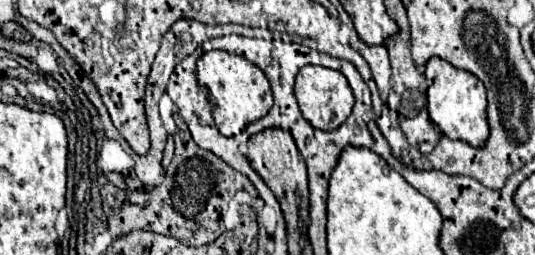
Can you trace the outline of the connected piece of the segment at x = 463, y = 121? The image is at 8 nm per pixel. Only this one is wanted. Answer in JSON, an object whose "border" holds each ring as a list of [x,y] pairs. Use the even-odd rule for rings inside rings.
{"border":[[[432,57],[426,63],[426,77],[430,77],[428,87],[428,115],[430,121],[448,139],[460,139],[472,147],[484,147],[488,141],[488,121],[486,121],[486,89],[480,79],[472,73],[452,67],[440,57]]]}

